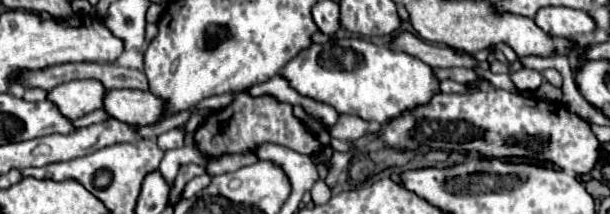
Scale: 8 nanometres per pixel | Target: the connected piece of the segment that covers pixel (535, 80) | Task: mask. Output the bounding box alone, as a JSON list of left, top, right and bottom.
[510,68,542,90]

